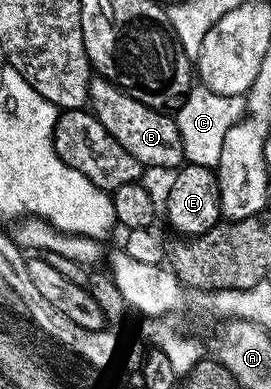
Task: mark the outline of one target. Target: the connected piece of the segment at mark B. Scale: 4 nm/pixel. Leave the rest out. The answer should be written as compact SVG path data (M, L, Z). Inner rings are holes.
M93 75L88 81L88 104L98 122L102 122L102 126L106 126L106 130L110 130L110 134L114 134L114 138L118 138L123 148L134 154L140 164L149 169L175 169L185 159L178 126L167 111L151 108L130 98L130 94L123 92L116 84L111 84L97 75Z

